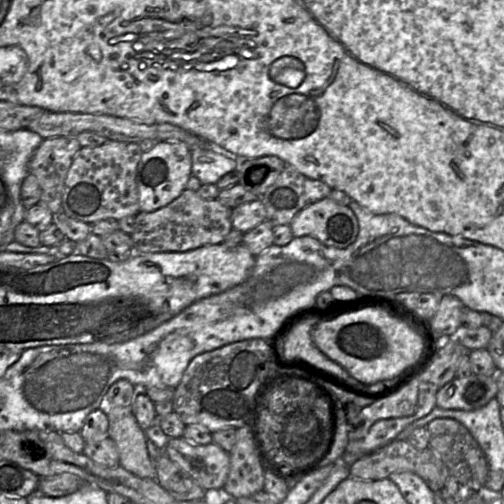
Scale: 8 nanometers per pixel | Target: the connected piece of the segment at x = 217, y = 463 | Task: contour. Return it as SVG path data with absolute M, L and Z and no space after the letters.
M170 438L164 454L204 490L223 488L227 481L230 455L215 443L197 445L184 438Z

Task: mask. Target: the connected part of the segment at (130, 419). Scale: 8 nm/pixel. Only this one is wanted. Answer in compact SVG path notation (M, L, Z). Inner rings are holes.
M132 412L126 414L118 420L110 422L108 436L113 439L119 451L119 465L134 475L155 479L156 468L147 450L147 437L145 431L139 426Z

